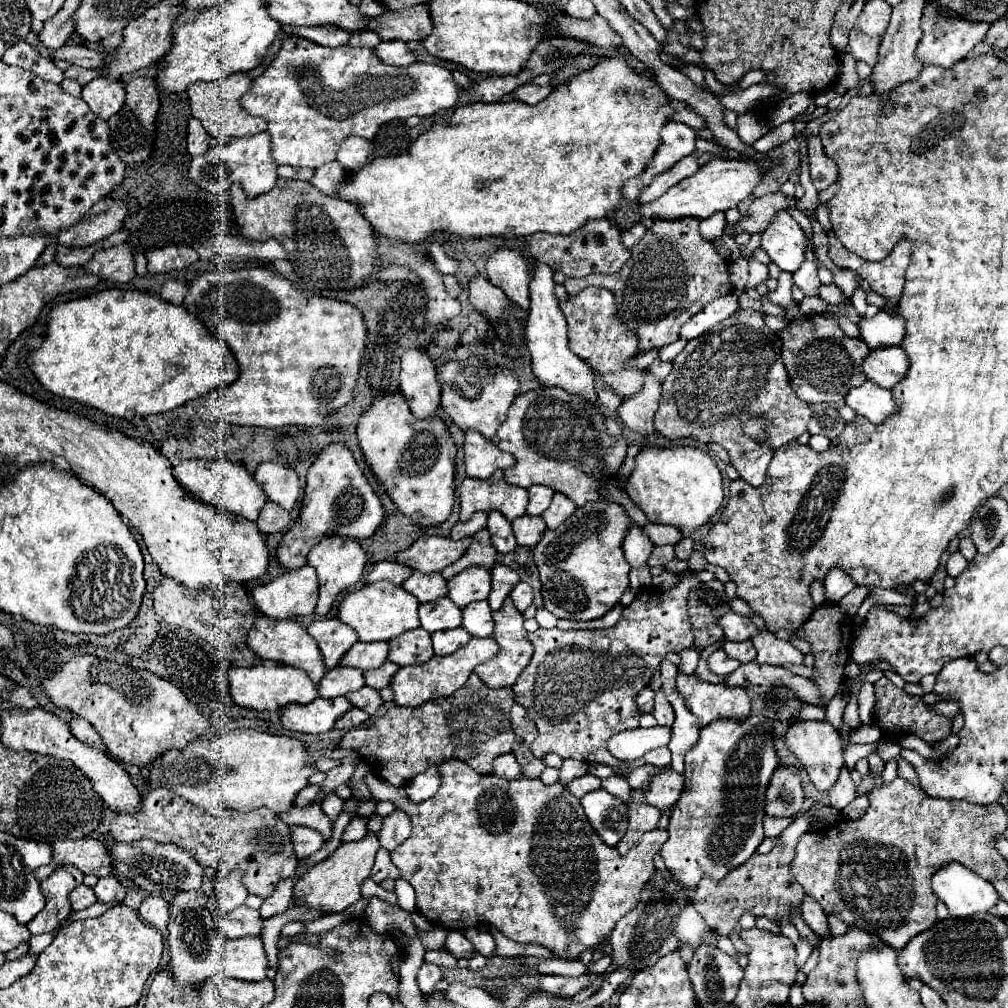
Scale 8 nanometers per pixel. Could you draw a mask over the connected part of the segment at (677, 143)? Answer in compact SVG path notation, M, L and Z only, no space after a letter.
M671 121L663 127L661 131L661 147L657 149L657 155L653 157L649 169L637 177L637 179L629 179L623 187L623 197L633 201L639 199L641 195L641 187L649 185L657 175L665 173L669 167L673 167L679 159L687 157L689 153L695 151L695 129L691 129L685 123L677 123Z

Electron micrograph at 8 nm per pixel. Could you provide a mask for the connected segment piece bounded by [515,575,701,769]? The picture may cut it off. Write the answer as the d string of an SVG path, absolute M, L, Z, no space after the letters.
M695 575L683 577L671 589L643 589L623 609L617 625L597 631L561 631L557 627L529 633L535 647L531 663L515 681L515 701L523 705L537 723L539 737L531 743L537 759L547 753L579 759L585 763L603 763L611 767L635 769L651 763L665 767L671 763L671 751L659 747L635 761L617 761L607 751L607 741L619 731L639 727L637 693L649 685L667 653L681 653L693 645L693 629L689 623L687 603L689 591L701 581Z

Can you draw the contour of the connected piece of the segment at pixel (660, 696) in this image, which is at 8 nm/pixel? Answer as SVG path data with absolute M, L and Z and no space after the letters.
M661 689L655 691L655 709L653 709L653 715L655 715L655 719L657 719L657 725L667 725L667 727L673 725L673 719L675 719L673 707L671 707L671 703L665 699L665 693L663 693Z

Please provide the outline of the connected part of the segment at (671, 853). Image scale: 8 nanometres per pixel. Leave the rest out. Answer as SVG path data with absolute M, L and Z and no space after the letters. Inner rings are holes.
M751 715L745 723L721 719L701 729L699 743L685 755L685 789L671 813L669 839L661 847L665 867L683 887L695 889L703 875L719 881L757 851L765 839L765 783L777 765L773 721L767 717ZM731 783L761 783L761 787Z

